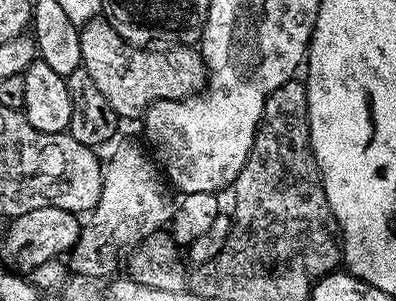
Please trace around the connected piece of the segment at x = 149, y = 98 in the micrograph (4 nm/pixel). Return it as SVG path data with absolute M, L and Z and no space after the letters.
M95 18L80 28L81 65L94 78L98 90L114 106L117 117L139 121L155 100L184 100L204 91L208 67L192 46L156 46L127 44L109 26L107 20Z

